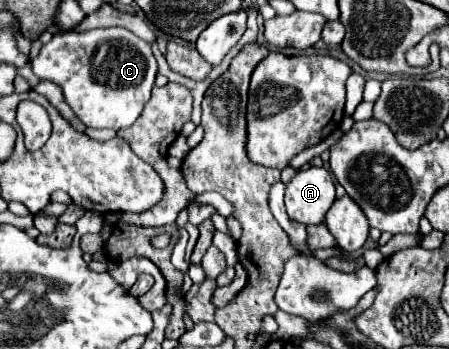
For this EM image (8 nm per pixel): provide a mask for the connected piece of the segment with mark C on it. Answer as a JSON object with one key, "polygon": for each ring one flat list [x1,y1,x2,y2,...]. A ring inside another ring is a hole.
{"polygon":[[124,27,92,29,84,33,68,31,56,33,46,45,42,45,40,53,32,59,32,71,40,81,52,81,58,87,62,87,64,101,72,107,76,117,86,127,120,131,130,127,140,117,144,105,148,103,156,77,156,59,150,45]]}

